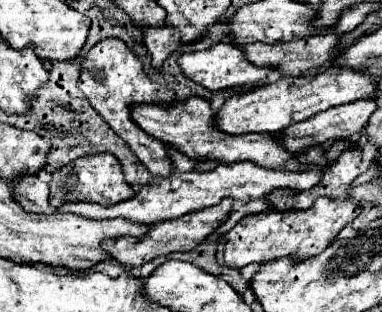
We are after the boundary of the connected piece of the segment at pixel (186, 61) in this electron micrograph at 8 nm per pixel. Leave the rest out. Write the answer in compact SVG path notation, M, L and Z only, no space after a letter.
M222 41L206 51L196 51L196 53L184 53L180 59L180 69L186 77L192 81L204 85L206 89L218 91L218 89L228 89L234 85L248 85L248 83L258 83L258 81L274 81L274 69L262 69L258 65L250 65L246 61L246 55L242 53L242 47L234 45L234 41Z

